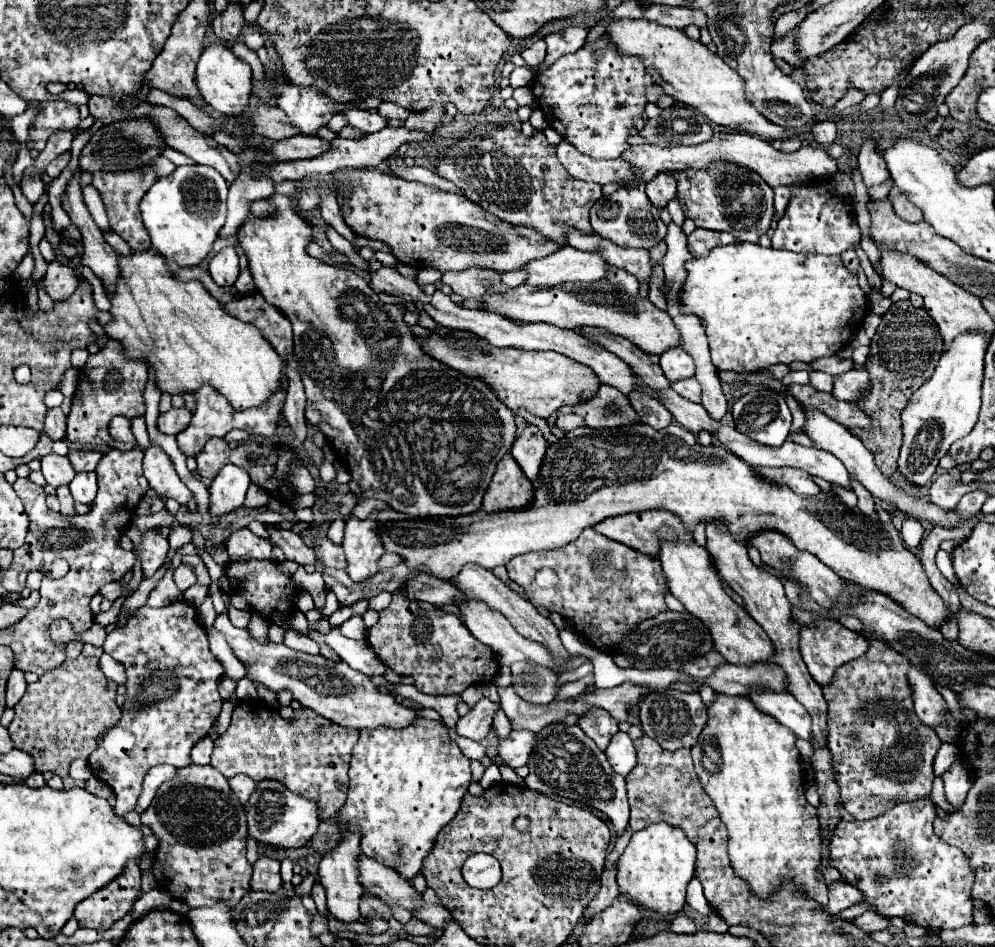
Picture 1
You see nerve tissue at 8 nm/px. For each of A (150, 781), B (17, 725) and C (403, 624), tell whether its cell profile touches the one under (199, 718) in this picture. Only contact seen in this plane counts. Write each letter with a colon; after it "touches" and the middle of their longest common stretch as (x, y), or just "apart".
A: touches (146, 774)
B: touches (106, 732)
C: apart

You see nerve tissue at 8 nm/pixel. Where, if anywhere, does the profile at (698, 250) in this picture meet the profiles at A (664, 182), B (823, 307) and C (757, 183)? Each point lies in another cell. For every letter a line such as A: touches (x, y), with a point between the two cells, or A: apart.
A: apart
B: touches (708, 253)
C: touches (709, 228)

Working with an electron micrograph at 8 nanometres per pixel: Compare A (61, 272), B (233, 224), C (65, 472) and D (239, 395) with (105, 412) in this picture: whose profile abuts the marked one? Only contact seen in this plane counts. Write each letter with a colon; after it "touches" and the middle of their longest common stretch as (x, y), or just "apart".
A: apart
B: apart
C: apart
D: touches (127, 354)

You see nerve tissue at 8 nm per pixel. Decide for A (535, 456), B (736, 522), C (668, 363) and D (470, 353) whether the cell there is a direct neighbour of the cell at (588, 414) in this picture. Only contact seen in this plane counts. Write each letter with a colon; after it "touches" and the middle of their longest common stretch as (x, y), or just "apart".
A: apart
B: touches (612, 427)
C: apart
D: touches (587, 397)

